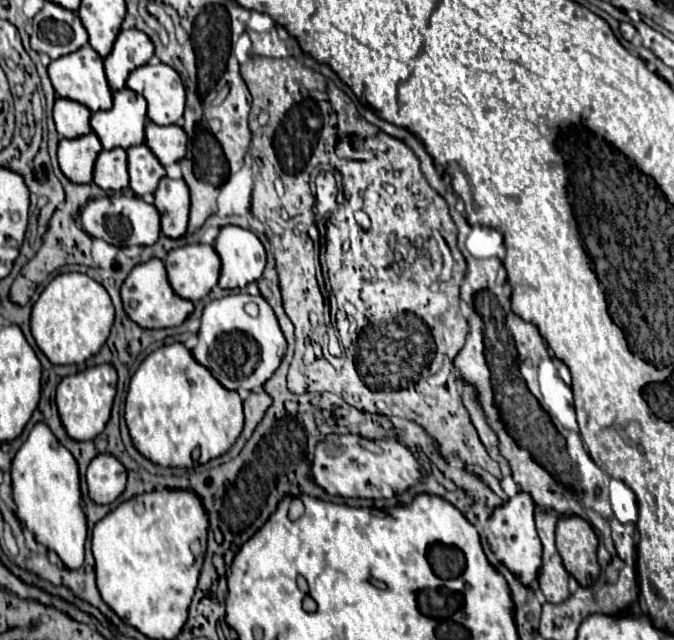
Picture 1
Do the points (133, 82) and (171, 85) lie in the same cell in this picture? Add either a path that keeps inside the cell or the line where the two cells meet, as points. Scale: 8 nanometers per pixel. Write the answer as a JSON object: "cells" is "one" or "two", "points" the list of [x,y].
{"cells":"one","points":[[147,76]]}

